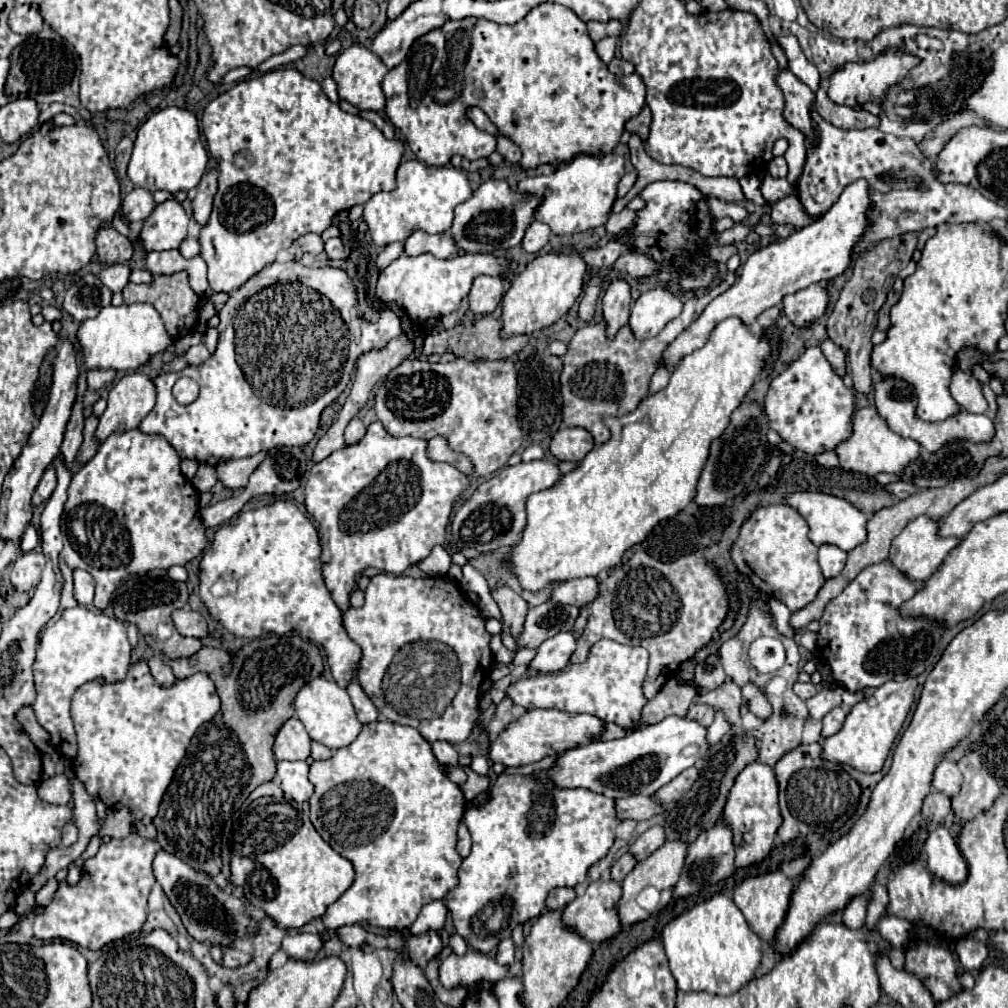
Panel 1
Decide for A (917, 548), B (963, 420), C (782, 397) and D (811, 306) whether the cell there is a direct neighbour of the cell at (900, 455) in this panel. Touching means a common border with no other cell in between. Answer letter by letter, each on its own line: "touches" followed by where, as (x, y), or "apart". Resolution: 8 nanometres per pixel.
A: apart
B: touches (896, 432)
C: touches (850, 434)
D: apart

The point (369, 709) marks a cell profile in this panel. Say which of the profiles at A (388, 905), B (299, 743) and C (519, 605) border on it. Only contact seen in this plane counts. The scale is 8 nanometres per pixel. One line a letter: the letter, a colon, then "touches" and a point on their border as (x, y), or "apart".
A: touches (371, 722)
B: apart
C: apart

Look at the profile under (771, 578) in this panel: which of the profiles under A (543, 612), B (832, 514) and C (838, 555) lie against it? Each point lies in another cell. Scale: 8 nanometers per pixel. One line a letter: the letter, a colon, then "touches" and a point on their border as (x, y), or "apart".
A: apart
B: touches (805, 520)
C: touches (819, 564)

